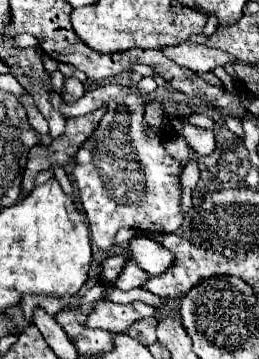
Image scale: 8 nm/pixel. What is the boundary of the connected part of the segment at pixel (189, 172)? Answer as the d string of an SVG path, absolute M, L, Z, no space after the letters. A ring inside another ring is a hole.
M191 160L191 162L183 168L183 172L181 172L181 186L183 186L181 200L183 200L183 212L189 212L189 210L191 210L193 188L197 188L197 182L199 182L199 168L197 168L197 162Z

